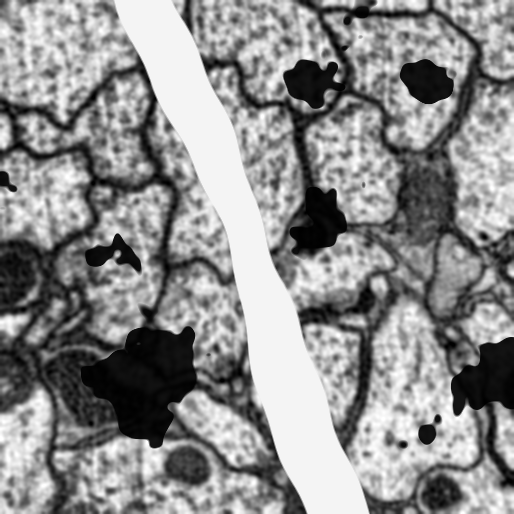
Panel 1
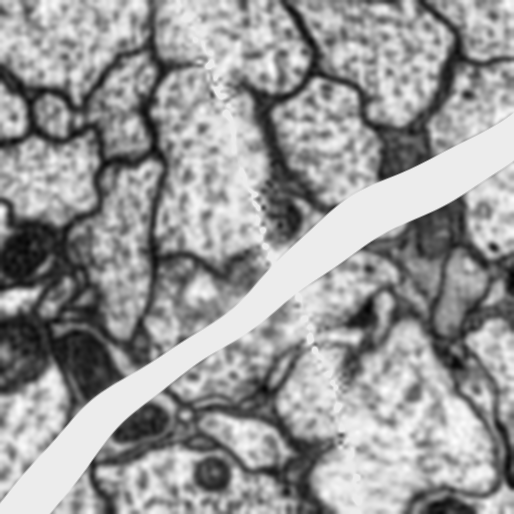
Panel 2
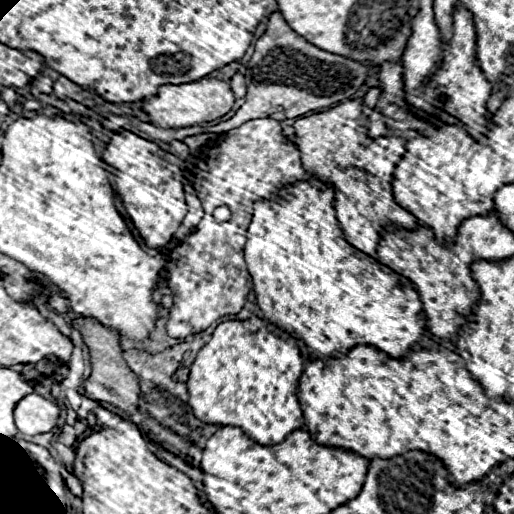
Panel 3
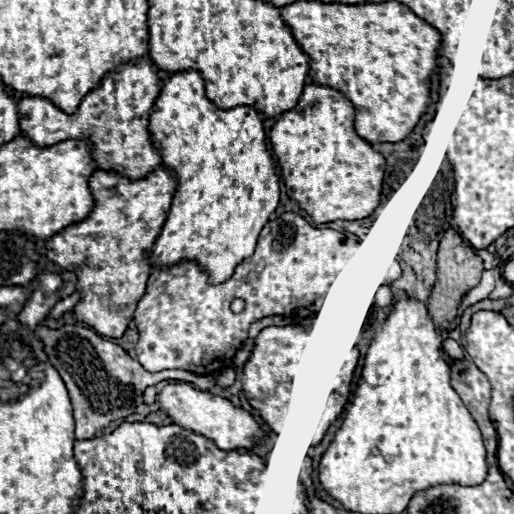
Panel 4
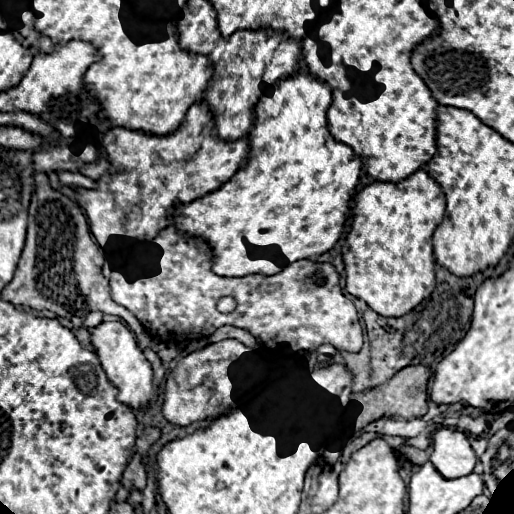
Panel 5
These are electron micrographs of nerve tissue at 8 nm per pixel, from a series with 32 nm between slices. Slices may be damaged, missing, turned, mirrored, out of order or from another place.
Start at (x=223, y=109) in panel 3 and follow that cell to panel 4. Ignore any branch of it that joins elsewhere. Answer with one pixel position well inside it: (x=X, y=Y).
(x=211, y=415)

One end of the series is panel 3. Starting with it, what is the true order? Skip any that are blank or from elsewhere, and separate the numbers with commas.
3, 5, 4, 1, 2

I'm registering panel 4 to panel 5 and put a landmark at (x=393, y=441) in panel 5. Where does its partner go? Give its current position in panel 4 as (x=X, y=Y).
(x=484, y=304)

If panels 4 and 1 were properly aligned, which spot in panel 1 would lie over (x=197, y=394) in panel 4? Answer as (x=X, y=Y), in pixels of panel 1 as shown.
(x=212, y=403)

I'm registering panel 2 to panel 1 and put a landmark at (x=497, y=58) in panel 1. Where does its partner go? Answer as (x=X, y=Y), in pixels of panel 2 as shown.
(x=475, y=42)

